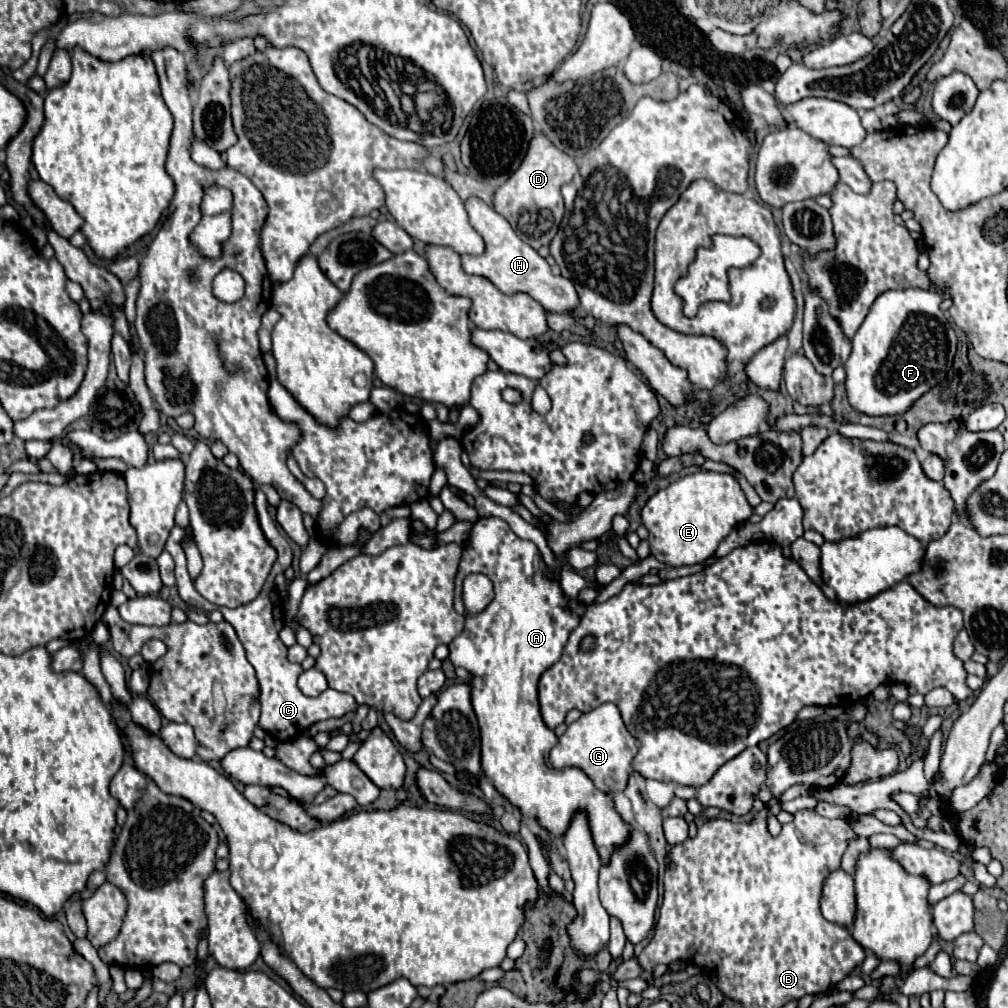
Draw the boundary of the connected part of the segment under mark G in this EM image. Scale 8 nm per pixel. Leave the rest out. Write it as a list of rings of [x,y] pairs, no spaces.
[[[602,704],[592,712],[582,714],[568,730],[558,738],[558,744],[550,750],[550,762],[554,768],[580,768],[598,790],[616,794],[626,788],[630,762],[638,752],[636,738],[626,730],[620,712],[614,704]]]

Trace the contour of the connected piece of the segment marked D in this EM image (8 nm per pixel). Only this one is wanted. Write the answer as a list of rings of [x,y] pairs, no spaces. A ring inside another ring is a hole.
[[[538,134],[536,138],[532,138],[528,154],[522,160],[520,168],[494,194],[494,208],[510,222],[516,236],[530,244],[534,250],[548,246],[556,236],[560,220],[564,216],[564,200],[560,196],[560,188],[564,184],[570,184],[576,172],[576,162],[568,154],[560,152],[548,138]]]

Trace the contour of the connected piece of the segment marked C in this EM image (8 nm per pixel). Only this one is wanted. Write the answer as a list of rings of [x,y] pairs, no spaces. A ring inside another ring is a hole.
[[[260,488],[256,490],[256,510],[258,510],[260,526],[262,526],[268,542],[278,552],[278,560],[276,560],[276,564],[274,564],[274,568],[272,568],[272,572],[270,572],[270,576],[268,576],[268,580],[266,580],[266,584],[264,584],[264,588],[262,588],[262,592],[258,594],[256,600],[240,606],[236,610],[220,608],[220,612],[222,612],[224,620],[230,622],[234,626],[234,630],[238,632],[238,638],[244,644],[248,662],[256,670],[256,678],[258,678],[258,684],[260,684],[260,704],[262,704],[262,714],[260,714],[258,726],[264,732],[270,732],[278,740],[286,742],[286,740],[292,740],[292,738],[304,734],[312,724],[316,724],[320,720],[342,718],[350,710],[356,710],[356,700],[346,692],[336,692],[334,688],[326,688],[317,697],[304,696],[298,690],[296,680],[302,674],[302,666],[288,662],[288,658],[286,658],[288,648],[282,644],[280,636],[278,636],[284,622],[282,622],[282,610],[278,610],[278,608],[282,608],[282,600],[280,600],[280,596],[276,592],[276,586],[274,586],[276,574],[284,572],[292,564],[292,550],[290,550],[286,534],[280,530],[280,526],[270,516],[268,500],[266,500],[266,496],[264,496],[264,492]]]

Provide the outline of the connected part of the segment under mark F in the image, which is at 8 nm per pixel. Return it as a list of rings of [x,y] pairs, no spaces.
[[[888,290],[876,298],[870,314],[862,322],[860,330],[852,338],[852,354],[844,364],[846,370],[846,394],[850,406],[866,416],[900,416],[908,412],[914,402],[930,388],[940,384],[952,366],[958,338],[948,324],[948,318],[940,310],[942,294],[936,290]]]

